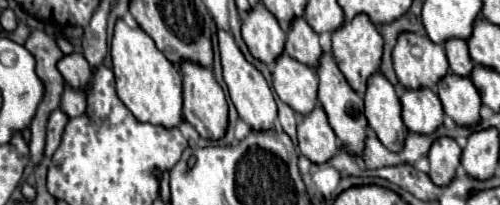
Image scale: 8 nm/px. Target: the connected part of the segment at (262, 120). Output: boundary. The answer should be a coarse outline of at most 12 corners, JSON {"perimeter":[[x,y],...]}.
{"perimeter":[[219,31],[229,97],[255,131],[275,129],[277,103],[235,39]]}

